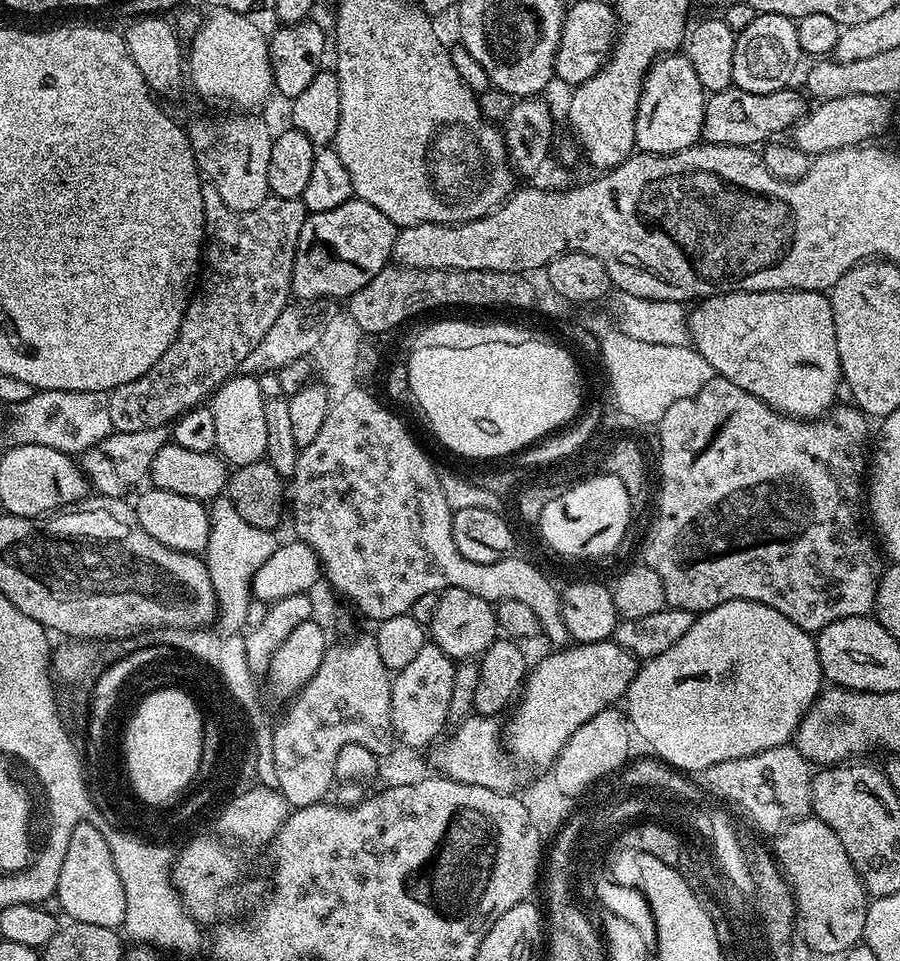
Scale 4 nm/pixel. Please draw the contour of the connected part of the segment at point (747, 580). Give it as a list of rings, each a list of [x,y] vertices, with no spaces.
[[[713,375],[712,380],[706,382],[702,390],[698,390],[698,394],[690,398],[678,398],[678,402],[674,402],[674,406],[666,410],[658,425],[660,505],[654,511],[657,521],[655,531],[652,532],[653,543],[646,542],[642,545],[643,563],[654,570],[658,578],[662,578],[662,586],[668,599],[667,607],[699,614],[731,600],[762,602],[762,606],[770,606],[778,610],[778,614],[786,614],[786,618],[790,618],[794,626],[809,634],[821,632],[823,628],[830,626],[830,622],[838,622],[842,618],[869,615],[876,607],[876,595],[884,564],[883,561],[880,562],[882,554],[877,543],[868,538],[861,524],[862,514],[864,515],[862,501],[866,496],[868,424],[869,417],[851,403],[837,403],[814,420],[798,420],[794,416],[776,411],[766,402],[762,402],[762,398],[754,398],[754,394],[742,390],[742,386],[734,386],[734,382],[717,375]]]

